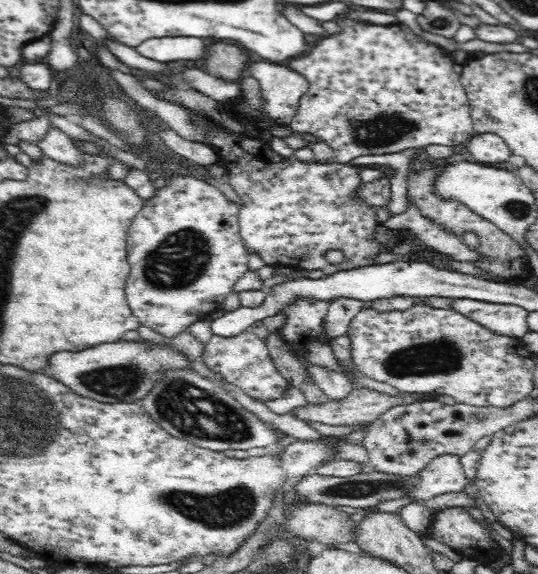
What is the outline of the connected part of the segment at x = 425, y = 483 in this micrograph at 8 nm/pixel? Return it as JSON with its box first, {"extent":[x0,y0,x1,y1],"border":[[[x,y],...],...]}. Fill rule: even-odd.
{"extent":[409,454,473,501],"border":[[[455,454],[433,458],[429,466],[419,472],[421,482],[409,496],[426,501],[445,492],[463,492],[467,486],[473,485],[473,479],[465,474],[463,465],[461,457]]]}

